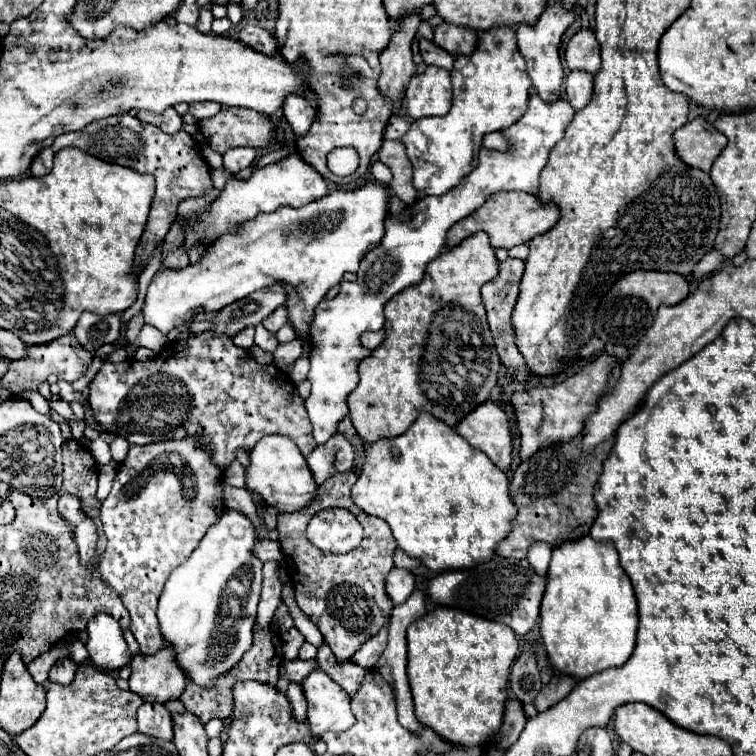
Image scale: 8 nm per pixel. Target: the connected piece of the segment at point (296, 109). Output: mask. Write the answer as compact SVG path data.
M290 94L284 100L282 112L284 112L284 118L290 122L294 136L306 134L314 116L316 116L316 110L310 106L310 102L304 96L298 96L298 94Z

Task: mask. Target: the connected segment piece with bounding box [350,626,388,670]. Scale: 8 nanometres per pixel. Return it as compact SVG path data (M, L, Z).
M384 626L376 636L372 636L368 642L364 642L364 646L350 658L352 662L356 662L362 668L374 668L376 662L380 660L380 652L384 652L386 646L386 634L388 634L388 626Z

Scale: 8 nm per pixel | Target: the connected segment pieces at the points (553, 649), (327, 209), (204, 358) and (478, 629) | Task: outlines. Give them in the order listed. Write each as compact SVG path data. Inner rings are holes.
M590 536L576 542L564 542L554 548L552 562L548 568L546 594L540 606L540 634L548 652L548 662L552 670L560 674L572 674L578 680L602 672L608 668L620 668L628 662L634 652L636 632L638 632L638 606L634 588L628 574L618 562L618 552L610 544L596 544Z
M368 182L362 188L356 190L334 190L332 194L318 198L310 204L304 204L300 208L282 206L272 214L258 214L254 220L240 226L238 234L224 234L220 236L208 252L202 256L200 262L190 264L182 270L168 270L162 268L154 280L150 282L142 312L144 322L160 328L160 332L168 334L170 330L190 322L190 318L196 312L216 312L256 290L268 288L272 284L284 284L288 290L288 318L290 324L296 330L296 336L302 332L308 334L310 322L314 318L316 304L324 298L324 294L336 286L344 272L358 272L358 264L362 256L376 246L384 236L384 218L388 216L388 204L390 204L390 186L384 186L380 182Z
M200 332L188 336L180 342L168 344L148 362L130 358L122 364L104 364L88 388L88 400L94 410L94 418L104 430L124 436L130 444L140 446L160 440L192 438L210 452L212 462L222 470L226 470L230 462L236 460L236 452L240 448L250 452L256 442L268 434L286 434L290 440L294 440L304 456L316 448L312 438L312 422L308 418L304 398L296 390L296 384L274 364L260 366L248 354L248 350L240 350L226 334L212 336L210 332Z
M432 606L424 618L418 618L408 628L408 680L418 722L460 746L480 746L494 740L502 724L508 698L508 674L516 656L518 640L510 626L476 618L474 614L452 610L450 606Z

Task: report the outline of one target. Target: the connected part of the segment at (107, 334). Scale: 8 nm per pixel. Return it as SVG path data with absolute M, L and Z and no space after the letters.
M84 312L78 320L78 324L74 326L74 334L76 334L78 342L88 350L96 350L102 344L112 344L120 336L118 330L120 330L118 314L98 316L92 312Z

